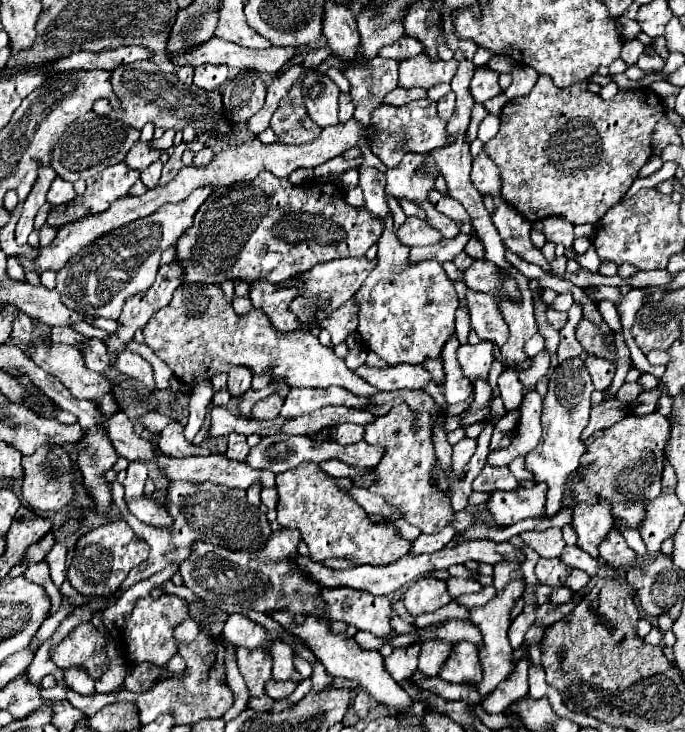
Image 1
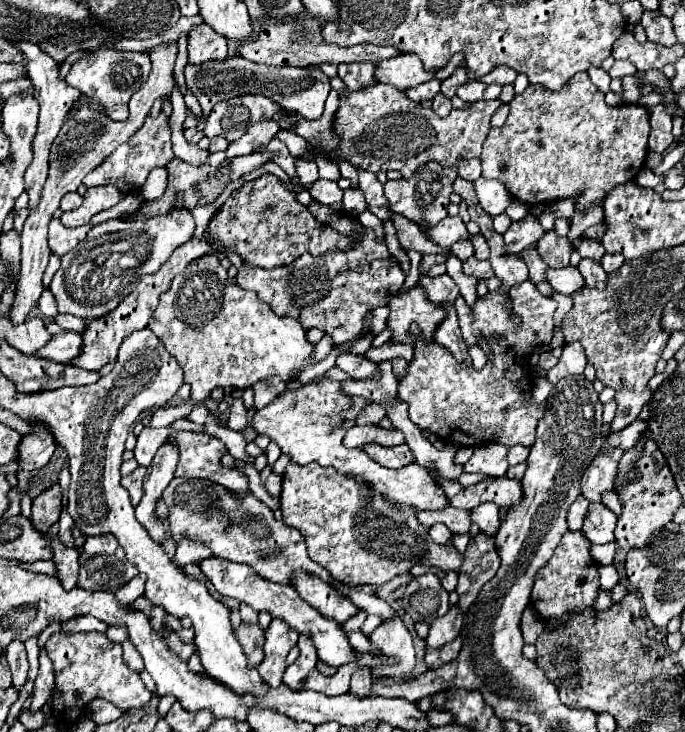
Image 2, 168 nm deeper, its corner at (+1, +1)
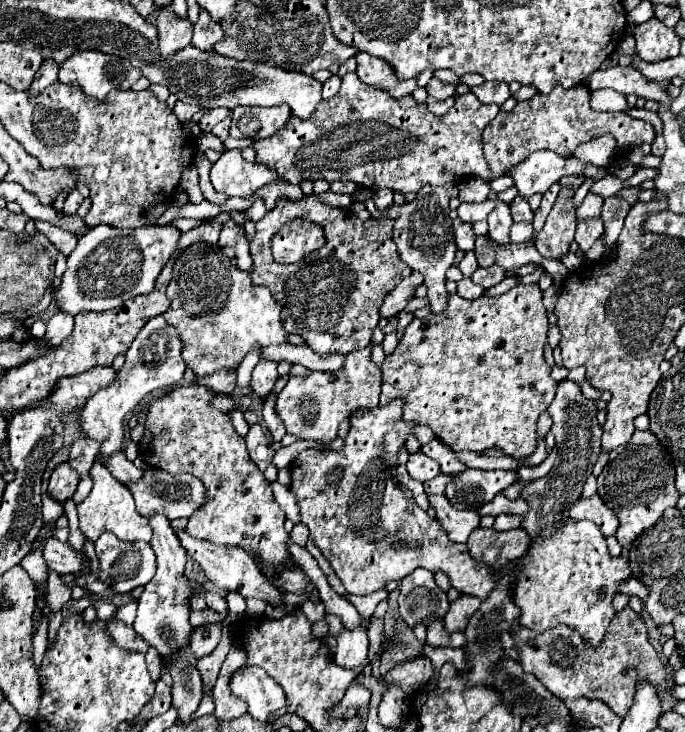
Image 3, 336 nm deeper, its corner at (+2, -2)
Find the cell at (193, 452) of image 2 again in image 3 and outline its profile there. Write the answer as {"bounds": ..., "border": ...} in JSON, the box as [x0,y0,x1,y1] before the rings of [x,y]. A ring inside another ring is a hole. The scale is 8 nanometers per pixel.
{"bounds":[139,385,319,601],"border":[[[185,385],[159,397],[147,413],[145,433],[139,441],[141,457],[151,467],[167,469],[169,473],[191,473],[203,481],[205,503],[189,519],[189,535],[215,545],[237,545],[247,553],[257,553],[267,565],[275,565],[277,581],[285,591],[313,591],[311,599],[319,601],[315,585],[289,557],[285,545],[289,535],[283,529],[285,511],[277,505],[265,475],[251,461],[245,439],[233,429],[229,413],[211,407],[215,395],[211,387]]]}

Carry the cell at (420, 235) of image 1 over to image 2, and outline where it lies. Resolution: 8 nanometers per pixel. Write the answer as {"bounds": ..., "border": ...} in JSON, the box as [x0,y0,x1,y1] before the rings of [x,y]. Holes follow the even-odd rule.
{"bounds":[420,216,468,248],"border":[[[460,216],[456,218],[444,218],[442,222],[438,222],[438,226],[420,226],[420,232],[430,238],[434,244],[450,248],[456,240],[460,238],[468,238],[468,230],[466,224],[460,220]]]}

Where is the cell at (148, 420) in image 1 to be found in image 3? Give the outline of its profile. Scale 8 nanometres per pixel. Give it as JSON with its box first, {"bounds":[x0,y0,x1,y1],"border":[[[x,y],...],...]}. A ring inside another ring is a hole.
{"bounds":[211,394,235,412],"border":[[[224,394],[216,395],[215,399],[211,401],[211,406],[213,408],[220,409],[222,411],[227,411],[227,412],[235,409],[234,401],[230,397]]]}

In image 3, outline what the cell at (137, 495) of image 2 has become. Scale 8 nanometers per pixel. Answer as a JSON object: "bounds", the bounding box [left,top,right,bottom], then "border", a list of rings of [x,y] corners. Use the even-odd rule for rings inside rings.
{"bounds":[105,453,141,483],"border":[[[115,453],[113,457],[109,457],[109,461],[105,461],[105,467],[113,473],[113,477],[119,483],[127,483],[127,481],[137,481],[141,477],[141,469],[137,469],[127,457],[125,453]]]}

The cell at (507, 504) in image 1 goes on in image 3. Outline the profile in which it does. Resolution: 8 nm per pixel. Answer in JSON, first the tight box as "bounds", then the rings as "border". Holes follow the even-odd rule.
{"bounds":[445,467,515,509],"border":[[[467,467],[463,473],[453,475],[445,497],[457,509],[479,509],[505,487],[513,485],[515,477],[515,471],[481,471]]]}

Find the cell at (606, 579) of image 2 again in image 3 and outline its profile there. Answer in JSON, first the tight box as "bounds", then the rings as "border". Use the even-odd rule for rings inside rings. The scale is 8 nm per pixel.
{"bounds":[621,577,649,605],"border":[[[633,577],[621,585],[621,593],[627,593],[627,595],[633,595],[633,597],[639,597],[643,605],[645,605],[645,601],[647,601],[647,597],[649,597],[649,589],[647,589],[641,581],[637,581],[637,579],[633,579]]]}

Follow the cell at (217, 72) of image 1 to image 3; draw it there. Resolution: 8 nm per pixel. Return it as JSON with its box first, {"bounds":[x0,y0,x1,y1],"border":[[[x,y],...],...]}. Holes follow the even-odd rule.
{"bounds":[191,9,223,51],"border":[[[201,9],[191,43],[201,51],[211,51],[213,43],[217,43],[221,37],[223,37],[223,25],[219,21],[213,21],[213,17],[209,17],[205,9]]]}

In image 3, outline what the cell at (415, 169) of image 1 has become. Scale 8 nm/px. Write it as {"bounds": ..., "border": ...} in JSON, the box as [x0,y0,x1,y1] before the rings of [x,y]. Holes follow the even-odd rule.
{"bounds":[383,183,459,313],"border":[[[447,183],[443,187],[423,187],[417,193],[417,199],[405,205],[393,205],[383,217],[391,217],[395,221],[393,241],[397,243],[399,257],[413,269],[425,277],[427,299],[433,313],[441,313],[447,307],[447,289],[445,289],[445,273],[453,267],[453,259],[457,253],[457,245],[453,241],[453,221],[449,217],[449,201],[457,197],[459,185]]]}

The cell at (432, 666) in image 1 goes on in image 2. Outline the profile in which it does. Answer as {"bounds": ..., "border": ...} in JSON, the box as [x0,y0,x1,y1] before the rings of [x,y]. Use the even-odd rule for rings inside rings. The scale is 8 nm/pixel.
{"bounds":[426,606,462,648],"border":[[[452,606],[446,616],[432,622],[426,638],[426,648],[442,648],[460,634],[460,628],[462,628],[462,612],[456,606]]]}

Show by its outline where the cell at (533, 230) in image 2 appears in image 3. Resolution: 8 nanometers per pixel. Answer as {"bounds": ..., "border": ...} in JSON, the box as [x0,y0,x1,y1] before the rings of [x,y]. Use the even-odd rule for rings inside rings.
{"bounds":[509,195,533,223],"border":[[[517,195],[509,203],[509,207],[511,207],[511,217],[513,217],[515,223],[519,223],[519,221],[533,221],[533,211],[531,211],[531,207],[529,207],[529,203],[527,203],[525,197]]]}

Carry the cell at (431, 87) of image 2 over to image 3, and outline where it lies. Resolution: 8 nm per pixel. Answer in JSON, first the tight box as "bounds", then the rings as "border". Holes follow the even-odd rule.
{"bounds":[427,79,457,99],"border":[[[431,79],[429,81],[429,85],[427,85],[427,93],[429,95],[433,95],[435,99],[447,99],[447,97],[453,97],[455,95],[455,89],[457,89],[457,85],[451,85],[451,83],[441,83],[439,79]]]}

